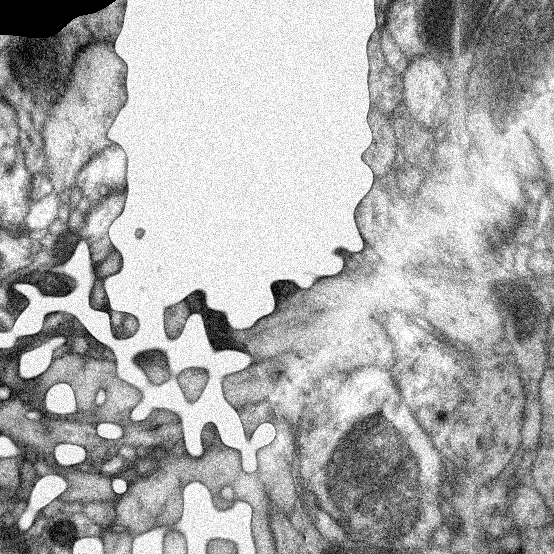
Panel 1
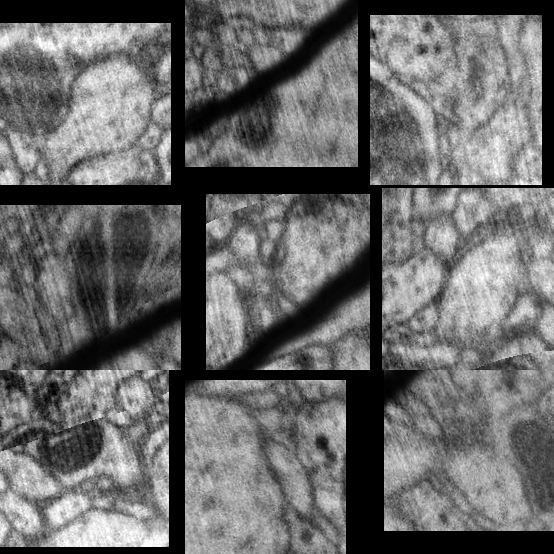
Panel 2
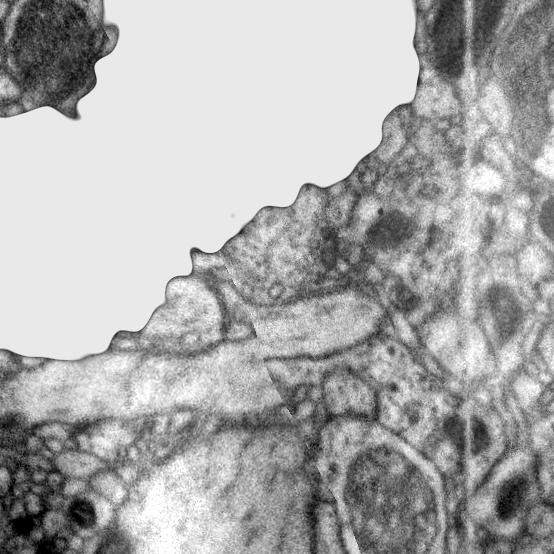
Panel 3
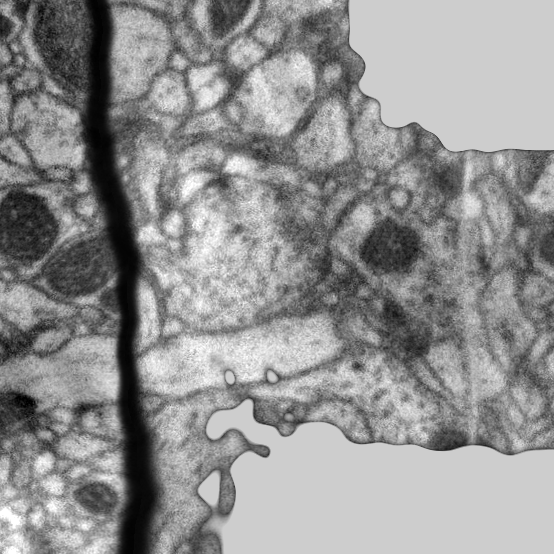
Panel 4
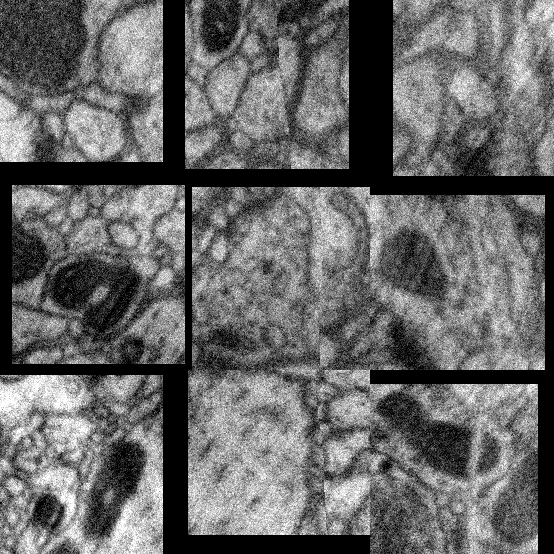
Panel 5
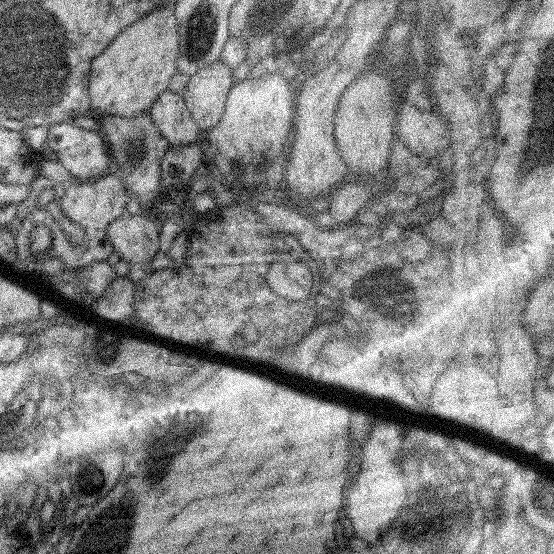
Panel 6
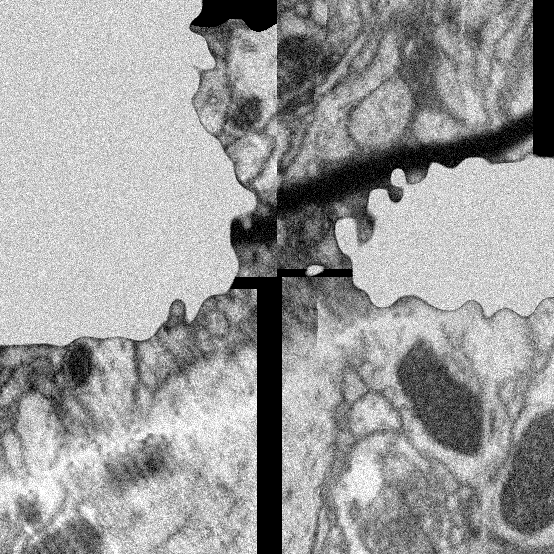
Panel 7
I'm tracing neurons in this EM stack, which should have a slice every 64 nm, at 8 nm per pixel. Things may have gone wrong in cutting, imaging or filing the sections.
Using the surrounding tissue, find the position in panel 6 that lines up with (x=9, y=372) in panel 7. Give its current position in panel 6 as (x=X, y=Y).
(x=26, y=360)

